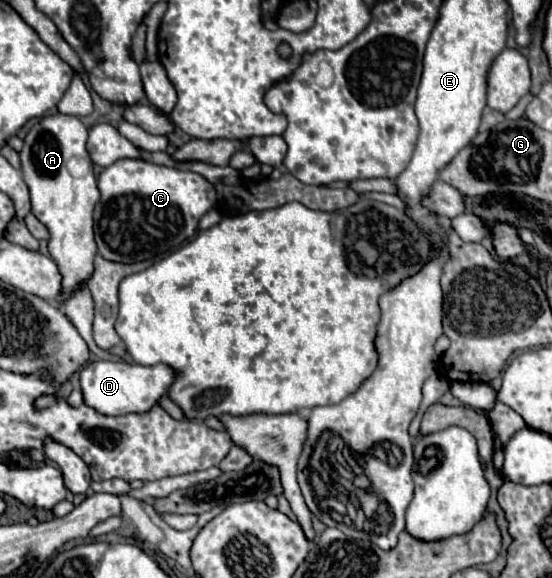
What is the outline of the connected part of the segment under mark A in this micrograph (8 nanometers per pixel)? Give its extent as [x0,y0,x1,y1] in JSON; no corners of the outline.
[21,114,99,292]

